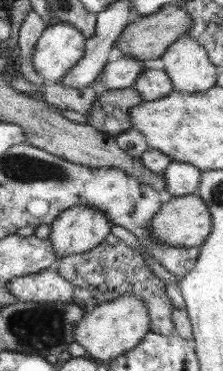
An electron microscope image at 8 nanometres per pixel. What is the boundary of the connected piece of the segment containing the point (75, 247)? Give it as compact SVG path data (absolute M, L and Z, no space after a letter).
M81 204L62 211L50 224L47 239L59 260L63 256L82 254L99 246L113 226L103 212Z

